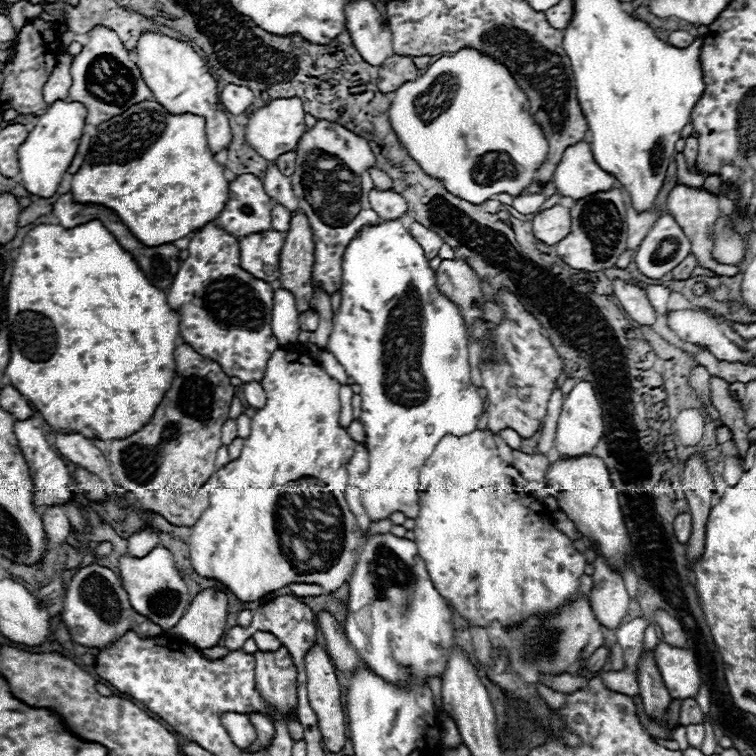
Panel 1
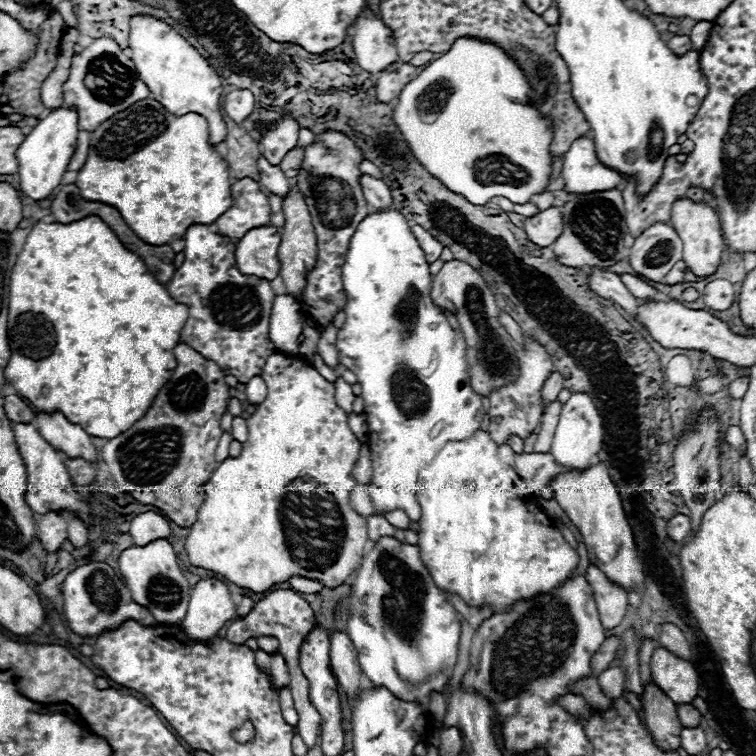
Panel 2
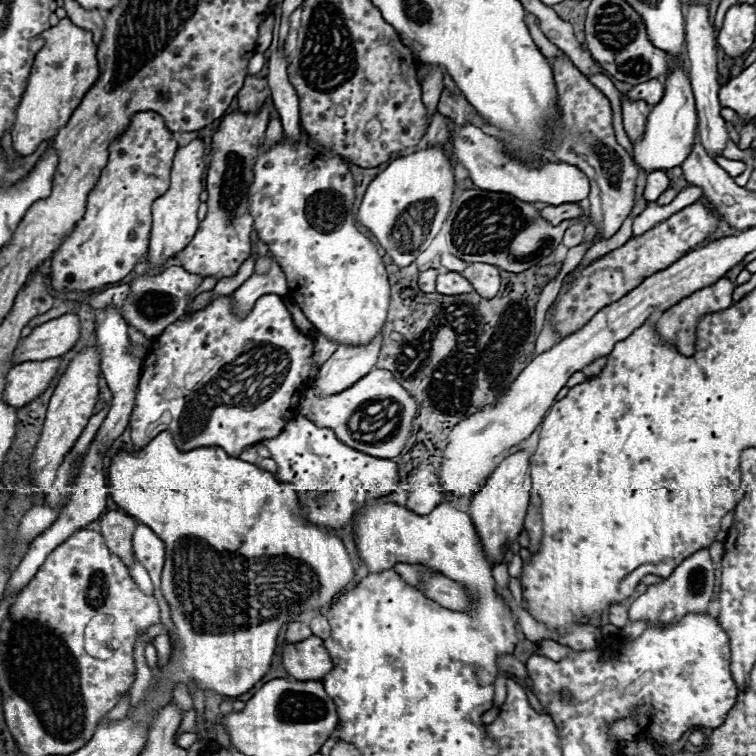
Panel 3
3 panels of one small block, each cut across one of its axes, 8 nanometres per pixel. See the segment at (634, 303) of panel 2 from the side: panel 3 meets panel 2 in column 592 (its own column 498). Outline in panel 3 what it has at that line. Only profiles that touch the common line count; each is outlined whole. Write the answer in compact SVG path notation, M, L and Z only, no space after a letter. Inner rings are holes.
M474 262L462 272L462 276L472 282L474 290L482 298L494 298L500 290L500 268L498 266Z

